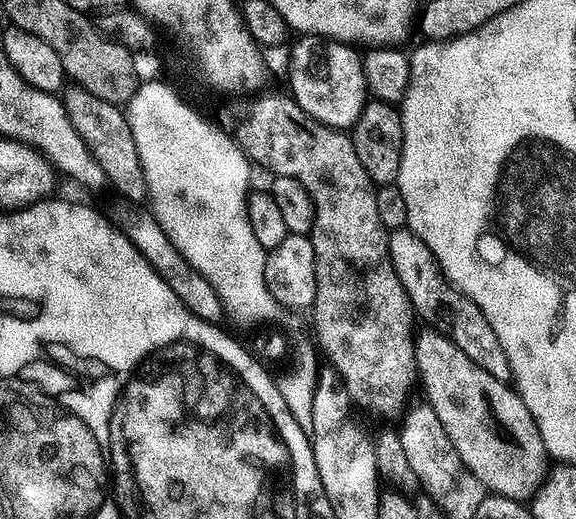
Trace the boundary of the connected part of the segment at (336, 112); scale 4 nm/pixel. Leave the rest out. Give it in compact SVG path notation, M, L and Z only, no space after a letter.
M303 34L290 51L290 88L300 109L316 122L337 129L353 128L368 102L362 55L349 43L337 43L322 35Z

